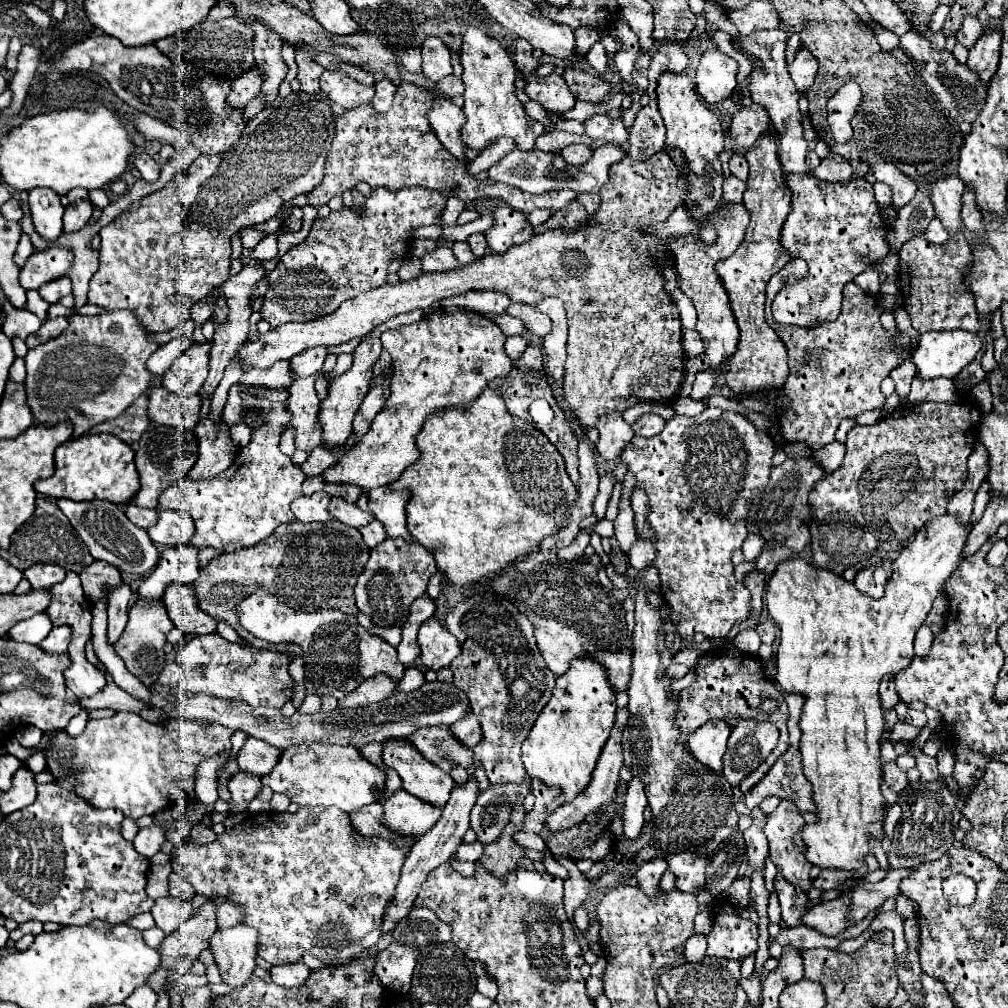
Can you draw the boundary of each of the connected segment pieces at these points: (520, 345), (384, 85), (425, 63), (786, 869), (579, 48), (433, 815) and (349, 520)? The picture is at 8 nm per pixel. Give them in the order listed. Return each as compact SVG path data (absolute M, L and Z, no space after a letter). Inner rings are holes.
M508 337L506 339L506 353L510 359L518 361L522 357L522 351L526 351L528 341L524 337Z
M382 79L382 81L376 81L374 83L374 89L376 89L376 95L374 95L374 109L378 113L384 113L390 109L392 105L392 97L396 93L396 85L390 83L390 79Z
M428 37L422 45L422 73L430 81L440 81L452 73L450 49L438 37Z
M782 801L780 807L776 807L776 811L772 811L768 815L768 821L766 821L766 827L764 827L764 833L768 837L768 843L770 843L770 859L776 863L776 867L782 871L782 875L796 887L808 891L812 889L812 879L810 879L810 869L812 869L812 863L808 859L804 859L804 853L806 853L806 843L802 843L802 827L806 825L802 813L798 811L798 807L794 807L794 803L790 801Z
M580 27L574 33L576 42L576 51L578 55L585 55L590 47L590 29L591 27Z
M398 789L384 801L384 823L400 835L422 835L442 815L442 807L430 807L424 799Z
M342 497L334 499L334 503L330 505L330 513L334 519L338 519L346 525L352 525L352 527L368 525L374 519L374 515L370 515L370 511L362 511L356 503L350 503Z

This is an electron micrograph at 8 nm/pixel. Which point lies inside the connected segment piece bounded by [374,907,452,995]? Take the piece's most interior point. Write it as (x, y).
(395, 965)

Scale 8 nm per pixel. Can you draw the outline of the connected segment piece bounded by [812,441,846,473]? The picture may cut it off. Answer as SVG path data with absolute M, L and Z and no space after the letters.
M834 441L834 443L830 443L830 445L826 445L826 447L822 447L822 449L818 449L818 451L812 453L812 457L816 461L820 461L822 467L826 465L828 473L832 473L832 471L838 469L838 465L844 459L844 455L846 455L846 445L840 443L840 441Z

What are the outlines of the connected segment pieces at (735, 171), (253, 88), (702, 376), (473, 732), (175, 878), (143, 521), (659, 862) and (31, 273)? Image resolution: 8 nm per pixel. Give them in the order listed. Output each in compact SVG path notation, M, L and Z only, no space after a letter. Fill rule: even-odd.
M734 155L734 157L730 159L730 171L732 171L732 175L736 175L738 179L746 181L746 179L748 179L748 161L746 161L746 157L744 157L744 155Z
M250 67L246 73L238 75L234 79L234 85L232 85L232 93L228 95L228 103L230 107L234 109L244 109L246 103L260 93L260 87L262 87L262 71L254 67Z
M711 370L696 373L690 397L696 401L703 401L715 385L716 376Z
M468 715L466 719L460 719L458 723L454 723L450 727L450 731L454 731L454 737L460 743L466 743L466 747L474 747L482 739L480 723L478 723L478 719L474 719L474 715Z
M170 873L170 895L178 897L178 899L188 899L192 901L194 899L194 889L190 887L190 883L186 879L182 879L178 873Z
M130 503L130 505L124 507L124 513L126 513L126 517L128 517L134 525L138 525L138 527L142 527L142 529L148 529L148 527L152 527L152 525L156 523L160 509L158 509L158 507L156 507L156 509L134 507L134 505Z
M652 859L648 863L644 863L638 871L636 871L636 879L638 879L638 885L642 889L646 889L646 893L654 893L658 883L660 883L660 877L662 873L668 869L668 863L664 859Z
M48 247L44 251L34 249L20 271L20 285L24 289L40 289L52 279L60 279L70 271L74 263L74 251L66 247Z

